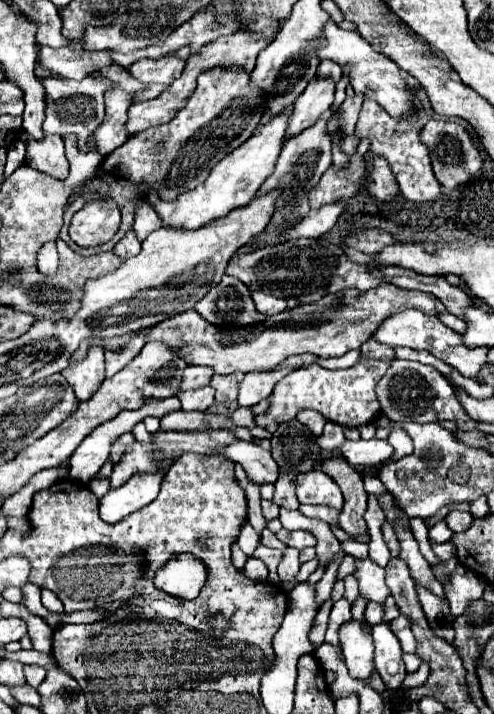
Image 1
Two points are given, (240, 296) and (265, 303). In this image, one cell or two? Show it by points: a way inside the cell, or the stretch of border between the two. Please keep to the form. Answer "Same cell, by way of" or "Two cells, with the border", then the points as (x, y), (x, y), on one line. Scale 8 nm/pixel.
Two cells, with the border (251, 292), (251, 296), (254, 305), (256, 306), (256, 309), (262, 315), (267, 316)

